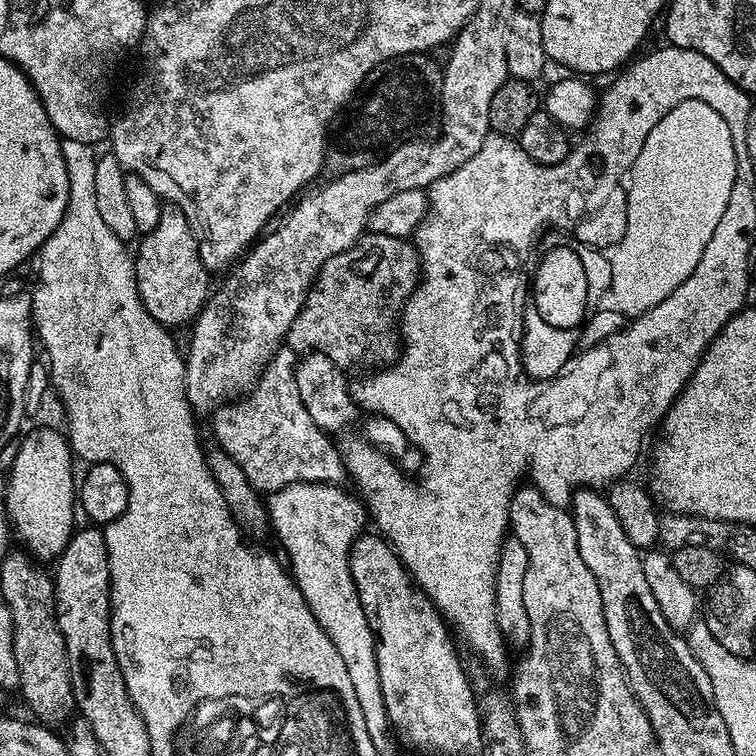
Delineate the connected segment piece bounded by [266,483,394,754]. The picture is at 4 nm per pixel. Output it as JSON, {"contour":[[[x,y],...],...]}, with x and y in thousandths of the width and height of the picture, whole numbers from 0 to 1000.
{"contour":[[[380,640],[377,646],[361,649],[360,657],[353,657],[352,671],[358,702],[365,702],[381,734],[384,761],[392,769],[394,780],[399,780],[399,791],[410,802],[410,812],[421,817],[421,828],[426,828],[437,849],[442,849],[452,877],[458,880],[463,902],[468,906],[468,919],[474,923],[479,950],[484,954],[484,966],[489,966],[489,981],[495,981],[499,996],[508,997],[521,980],[521,968],[511,944],[511,923],[505,923],[505,897],[500,897],[497,840],[489,833],[489,823],[484,823],[484,812],[479,807],[479,796],[474,796],[474,780],[463,759],[463,728],[472,709],[478,708],[480,698],[476,697],[481,693],[481,683],[484,688],[484,672],[475,660],[471,663],[458,656],[455,648],[442,640]]]}

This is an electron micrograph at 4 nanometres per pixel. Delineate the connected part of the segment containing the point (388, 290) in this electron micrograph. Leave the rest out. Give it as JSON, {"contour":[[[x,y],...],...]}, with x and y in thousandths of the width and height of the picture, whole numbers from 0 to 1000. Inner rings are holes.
{"contour":[[[478,312],[467,328],[448,333],[423,353],[394,421],[384,431],[380,459],[407,460],[402,463],[433,471],[456,489],[464,488],[464,481],[479,475],[483,466],[492,466],[497,476],[517,478],[519,443],[525,443],[534,403],[553,380],[548,357],[556,356],[549,321],[536,320],[528,312]]]}

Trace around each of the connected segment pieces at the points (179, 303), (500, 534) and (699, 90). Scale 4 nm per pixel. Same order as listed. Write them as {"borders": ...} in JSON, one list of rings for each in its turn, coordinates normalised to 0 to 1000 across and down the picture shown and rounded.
{"borders":[[[[237,278],[226,279],[218,279],[206,300],[194,308],[196,313],[185,323],[185,340],[181,337],[177,344],[180,382],[188,405],[218,431],[247,430],[269,409],[278,392],[278,360],[265,345],[265,323],[247,288]]],[[[915,365],[913,376],[907,378],[894,378],[894,386],[889,386],[889,397],[878,405],[873,405],[868,413],[862,413],[854,421],[836,421],[833,431],[817,442],[812,452],[804,458],[796,458],[780,476],[775,471],[775,484],[762,484],[762,481],[746,481],[735,479],[730,481],[728,497],[714,495],[706,497],[701,492],[677,492],[675,484],[669,489],[659,489],[653,481],[651,484],[635,484],[627,474],[627,460],[624,455],[632,450],[616,431],[603,442],[603,450],[598,452],[598,460],[587,466],[585,471],[579,468],[558,468],[550,460],[550,450],[545,444],[533,444],[534,472],[529,478],[522,478],[524,487],[513,487],[509,492],[497,492],[481,509],[474,513],[474,529],[492,545],[509,545],[512,554],[524,561],[534,570],[536,577],[549,591],[554,593],[558,604],[558,623],[554,626],[556,642],[544,640],[536,626],[530,623],[522,612],[516,611],[515,604],[491,586],[480,587],[471,582],[460,589],[454,589],[452,602],[455,604],[456,626],[471,639],[471,646],[478,651],[480,665],[485,676],[497,687],[501,708],[517,720],[519,726],[529,735],[529,742],[538,751],[546,769],[553,774],[557,783],[562,783],[566,792],[571,795],[582,807],[586,815],[601,832],[602,840],[615,847],[632,866],[640,872],[640,878],[651,889],[661,889],[672,878],[672,862],[667,840],[661,837],[659,817],[656,816],[656,761],[659,759],[659,743],[661,742],[661,729],[667,716],[675,704],[675,689],[672,685],[672,672],[677,667],[677,655],[683,652],[685,642],[689,639],[688,628],[700,619],[704,623],[702,639],[721,656],[733,669],[750,673],[757,664],[757,656],[765,647],[787,646],[790,648],[803,647],[815,639],[816,635],[827,634],[831,624],[841,614],[841,607],[849,603],[849,595],[841,591],[845,587],[853,591],[857,582],[857,570],[866,567],[877,557],[880,548],[886,542],[886,537],[901,516],[910,509],[910,501],[915,497],[915,491],[921,488],[915,481]]],[[[877,62],[858,74],[848,73],[837,78],[819,97],[821,101],[806,114],[804,123],[800,127],[798,123],[792,134],[791,152],[787,155],[791,169],[796,169],[796,161],[823,161],[831,167],[831,172],[836,172],[836,180],[849,180],[858,176],[874,149],[892,146],[898,134],[927,132],[944,140],[944,146],[960,156],[971,193],[975,198],[983,197],[989,181],[989,149],[997,143],[997,138],[989,134],[993,132],[991,123],[960,103],[951,87],[927,69],[911,63]]]]}

